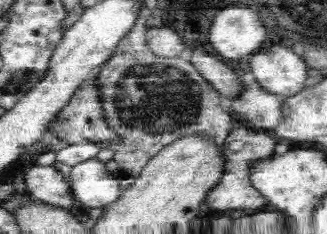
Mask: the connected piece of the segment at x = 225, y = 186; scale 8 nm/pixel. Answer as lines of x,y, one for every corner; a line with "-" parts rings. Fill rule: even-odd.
237,125
236,129
231,129
223,144
223,153
227,157
225,164
225,174
219,178
217,186
207,192
205,202
209,204
211,210
215,211
243,211
243,210
263,210
268,202
265,195
262,195
257,187
251,183
251,168
259,160
267,160
275,155
275,136
269,131

